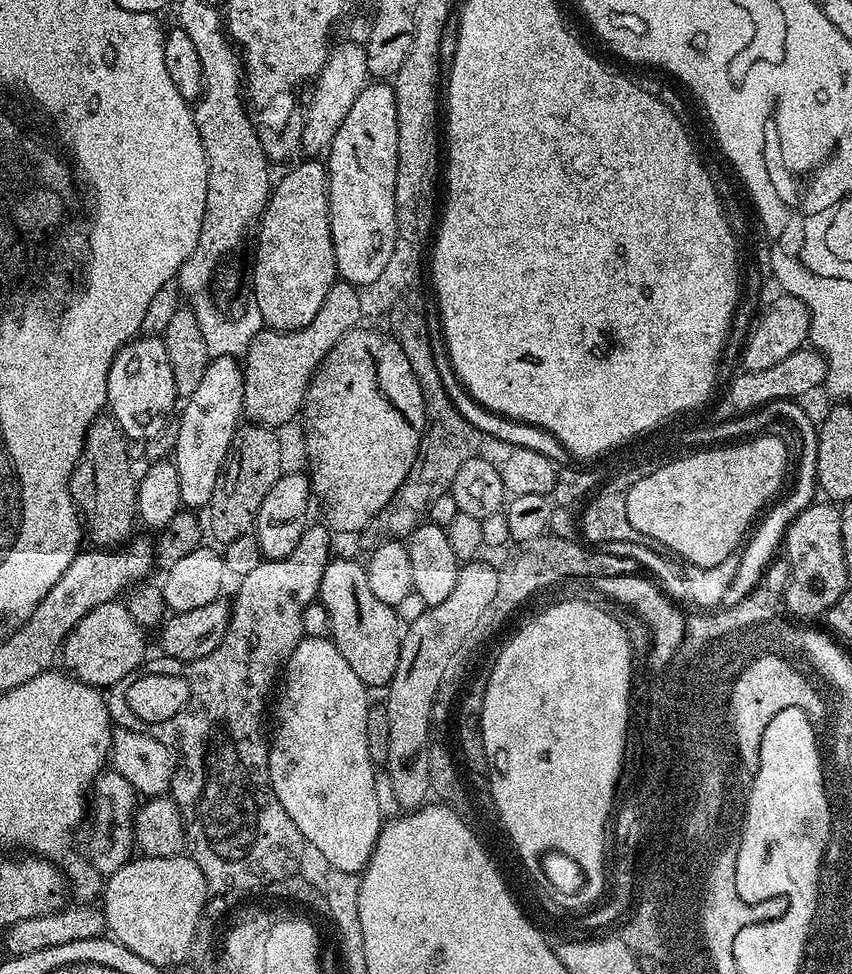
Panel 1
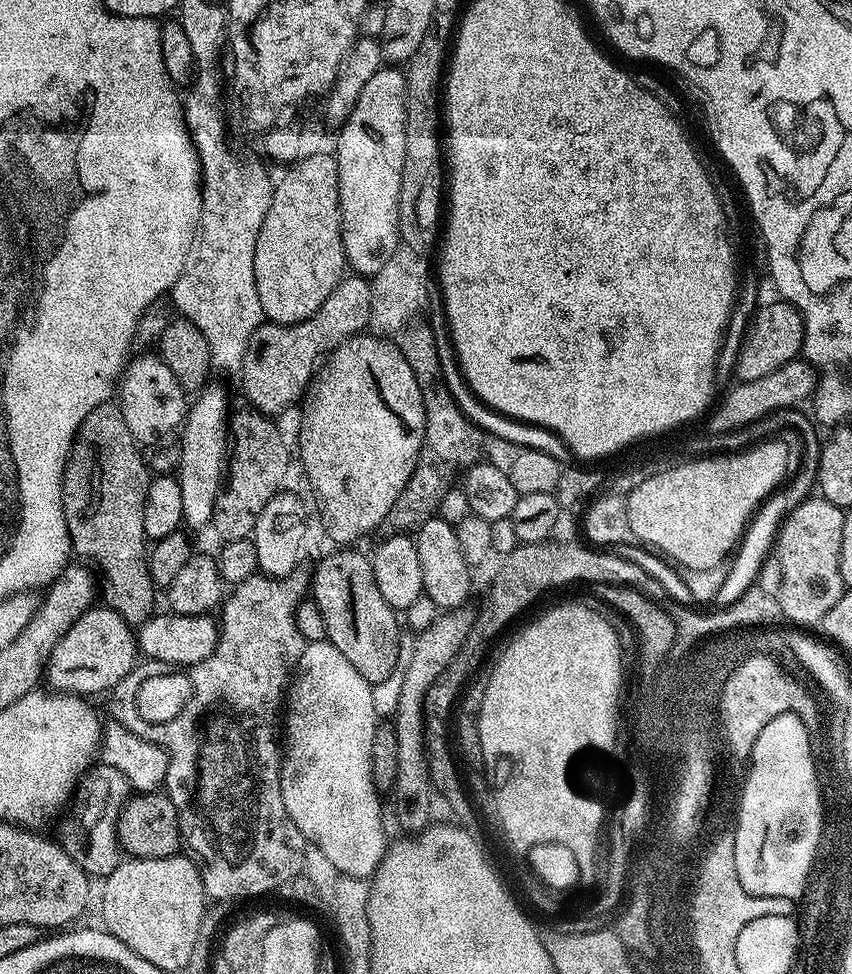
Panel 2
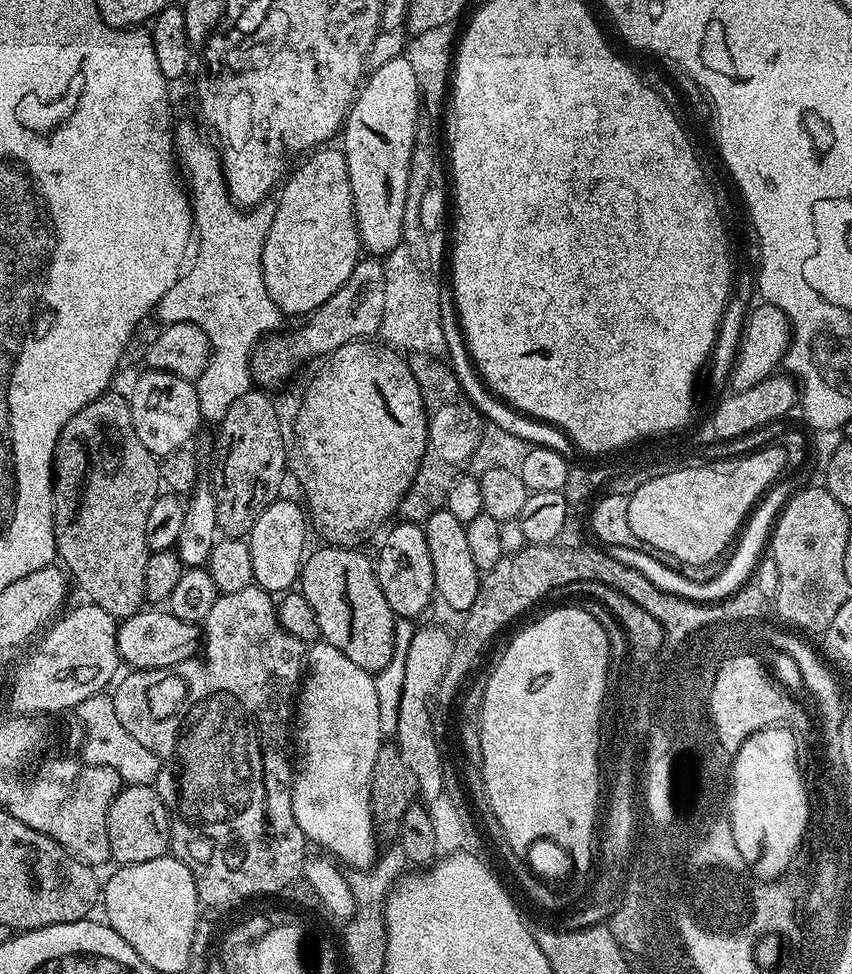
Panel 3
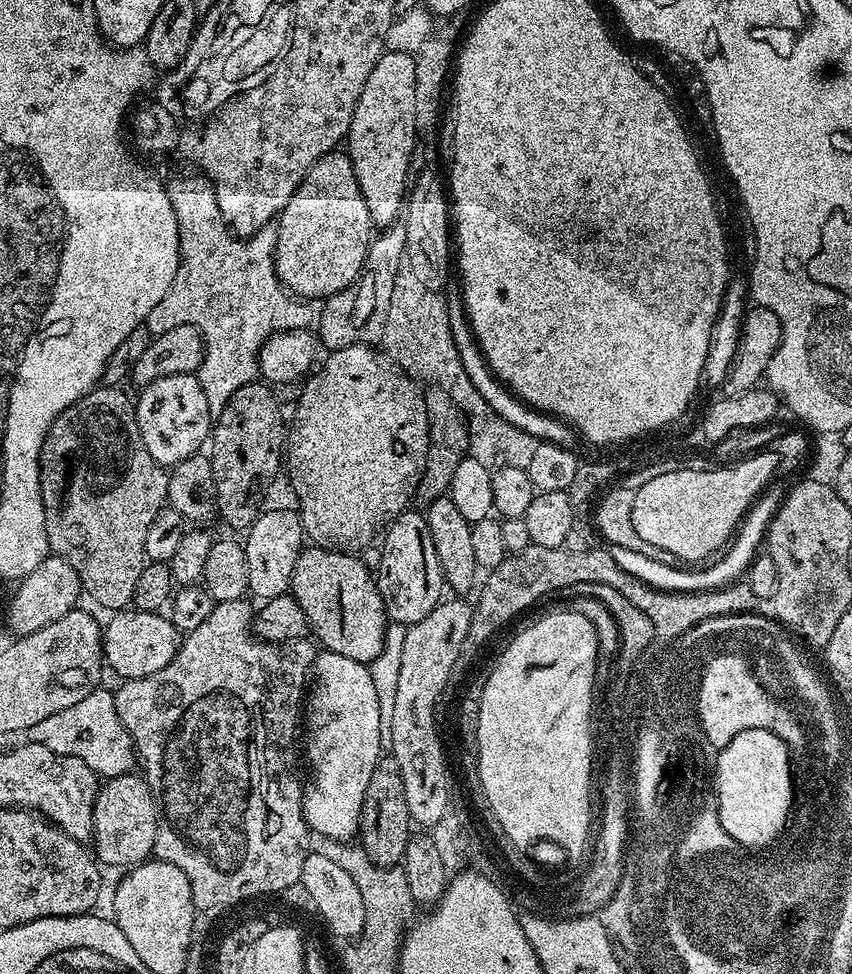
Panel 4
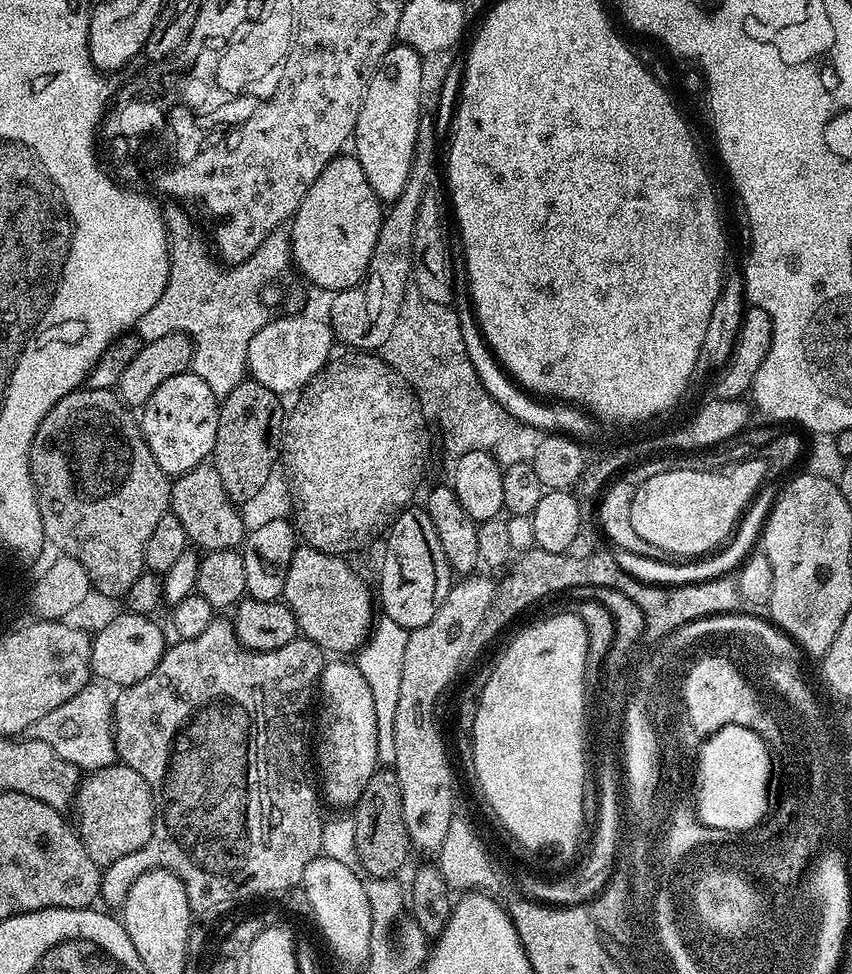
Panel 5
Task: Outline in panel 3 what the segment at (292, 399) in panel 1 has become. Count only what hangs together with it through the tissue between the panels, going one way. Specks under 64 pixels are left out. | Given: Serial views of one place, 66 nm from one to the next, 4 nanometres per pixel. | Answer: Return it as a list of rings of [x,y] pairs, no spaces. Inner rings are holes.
[[[373,258],[361,259],[357,264],[355,270],[350,274],[350,278],[345,284],[337,290],[330,298],[326,298],[326,302],[322,307],[317,308],[314,315],[301,328],[296,328],[293,332],[288,332],[285,336],[281,334],[269,334],[257,344],[256,349],[252,351],[252,378],[253,381],[261,389],[272,390],[275,384],[280,384],[283,380],[288,380],[296,372],[296,367],[299,366],[303,360],[310,361],[321,353],[321,349],[336,350],[337,344],[341,341],[347,340],[348,336],[363,335],[363,332],[376,332],[376,321],[380,317],[381,308],[381,281],[380,269],[377,268],[378,262]]]

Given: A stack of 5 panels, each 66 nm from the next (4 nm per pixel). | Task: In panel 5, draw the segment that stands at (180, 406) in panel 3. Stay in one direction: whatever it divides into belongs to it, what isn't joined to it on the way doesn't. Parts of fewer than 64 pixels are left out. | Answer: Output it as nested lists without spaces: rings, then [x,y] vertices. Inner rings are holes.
[[[190,370],[179,372],[174,378],[166,378],[158,390],[154,390],[151,398],[142,406],[138,419],[144,431],[146,442],[150,446],[150,454],[162,466],[162,470],[170,478],[184,472],[194,470],[194,466],[205,463],[214,450],[214,442],[218,434],[218,418],[220,406],[218,397],[212,393],[210,386],[202,382]]]

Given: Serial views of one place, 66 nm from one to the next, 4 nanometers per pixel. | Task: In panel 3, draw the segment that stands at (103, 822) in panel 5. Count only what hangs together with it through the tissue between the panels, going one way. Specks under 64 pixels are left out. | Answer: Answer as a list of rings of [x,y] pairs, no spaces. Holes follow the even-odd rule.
[[[130,784],[120,793],[108,811],[106,830],[110,838],[111,859],[117,865],[148,862],[170,852],[170,821],[162,798],[152,784]]]

